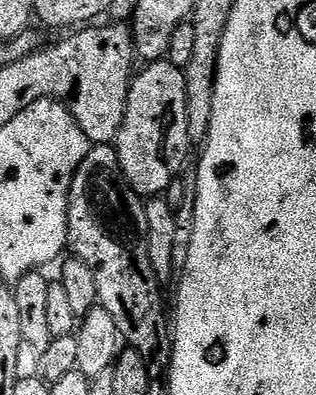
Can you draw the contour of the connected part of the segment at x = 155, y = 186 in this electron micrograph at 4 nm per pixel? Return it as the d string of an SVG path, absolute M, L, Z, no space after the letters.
M158 61L134 74L127 97L127 113L115 140L121 172L131 189L142 197L161 197L185 167L189 155L189 109L187 81L182 68Z

